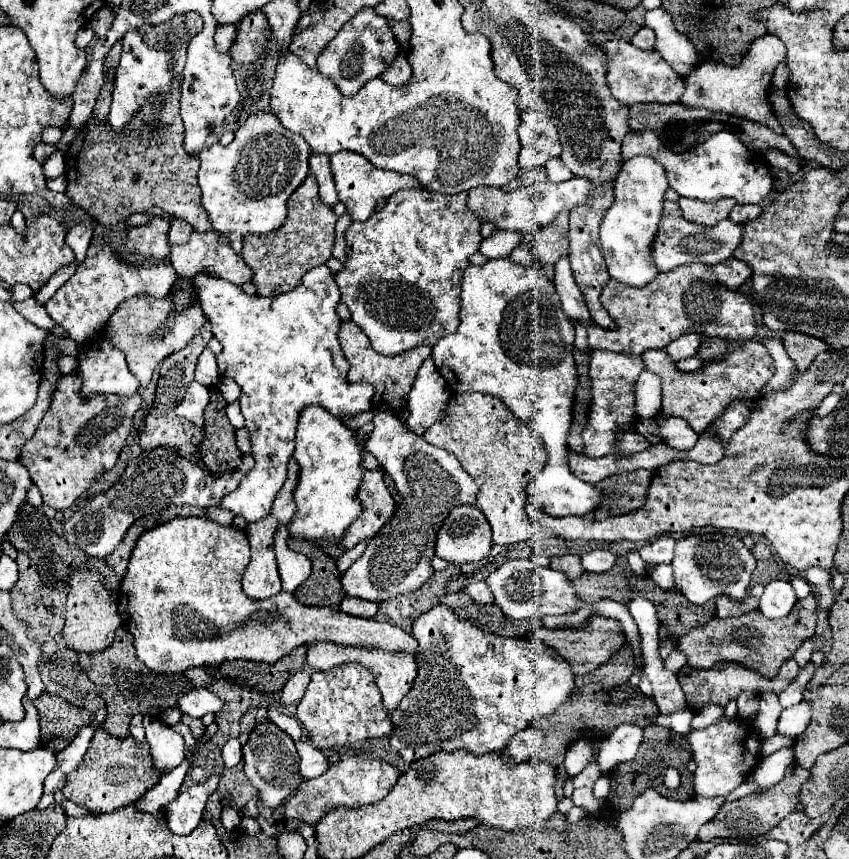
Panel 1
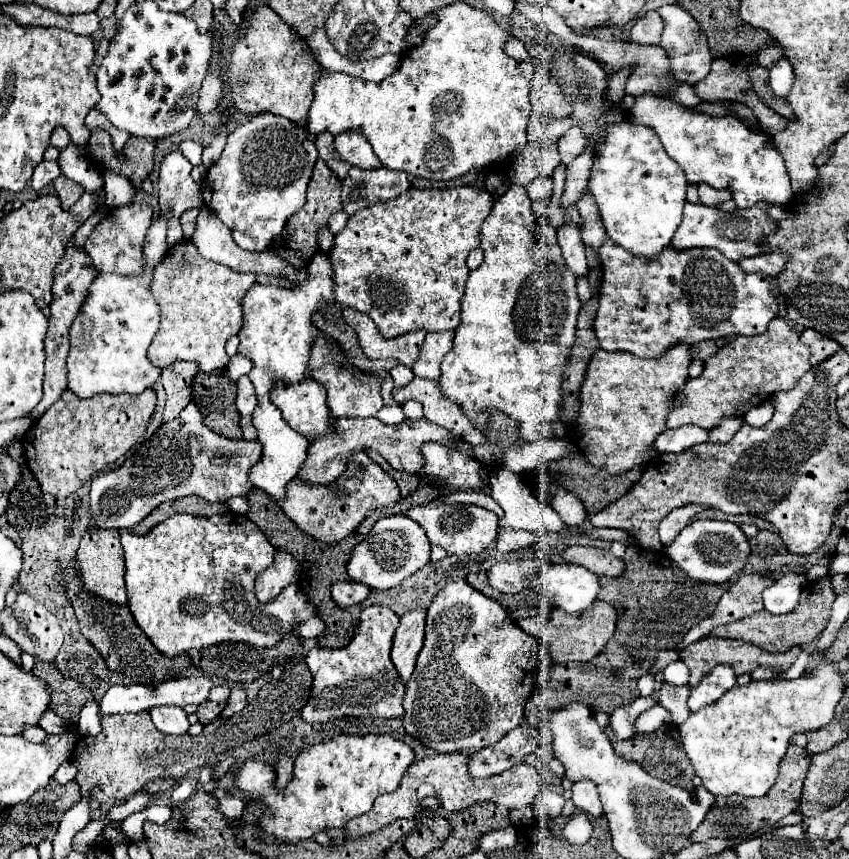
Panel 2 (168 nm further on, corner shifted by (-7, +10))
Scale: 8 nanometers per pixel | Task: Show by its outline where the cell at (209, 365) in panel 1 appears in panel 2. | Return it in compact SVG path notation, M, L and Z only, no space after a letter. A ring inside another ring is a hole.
M190 240L172 246L154 268L152 294L162 310L162 326L148 348L152 364L166 368L174 360L192 360L206 374L226 368L230 358L224 346L242 328L242 298L254 282L256 274L240 274L202 258Z

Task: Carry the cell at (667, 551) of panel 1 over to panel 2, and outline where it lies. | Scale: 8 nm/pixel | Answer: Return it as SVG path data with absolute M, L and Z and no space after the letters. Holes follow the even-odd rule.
M684 506L684 508L678 508L678 510L670 512L660 522L660 540L662 540L662 544L670 544L678 536L678 532L684 526L688 526L696 518L696 514L700 514L704 510L706 510L704 506Z

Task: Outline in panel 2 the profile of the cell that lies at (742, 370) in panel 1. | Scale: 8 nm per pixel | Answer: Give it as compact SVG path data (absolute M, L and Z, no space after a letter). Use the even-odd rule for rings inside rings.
M774 318L764 334L736 336L704 362L704 372L700 378L688 378L686 386L676 396L666 426L680 428L684 424L696 424L712 430L726 416L742 418L746 410L766 402L774 392L792 390L812 368L808 358L810 348L802 344L798 330L782 318Z

